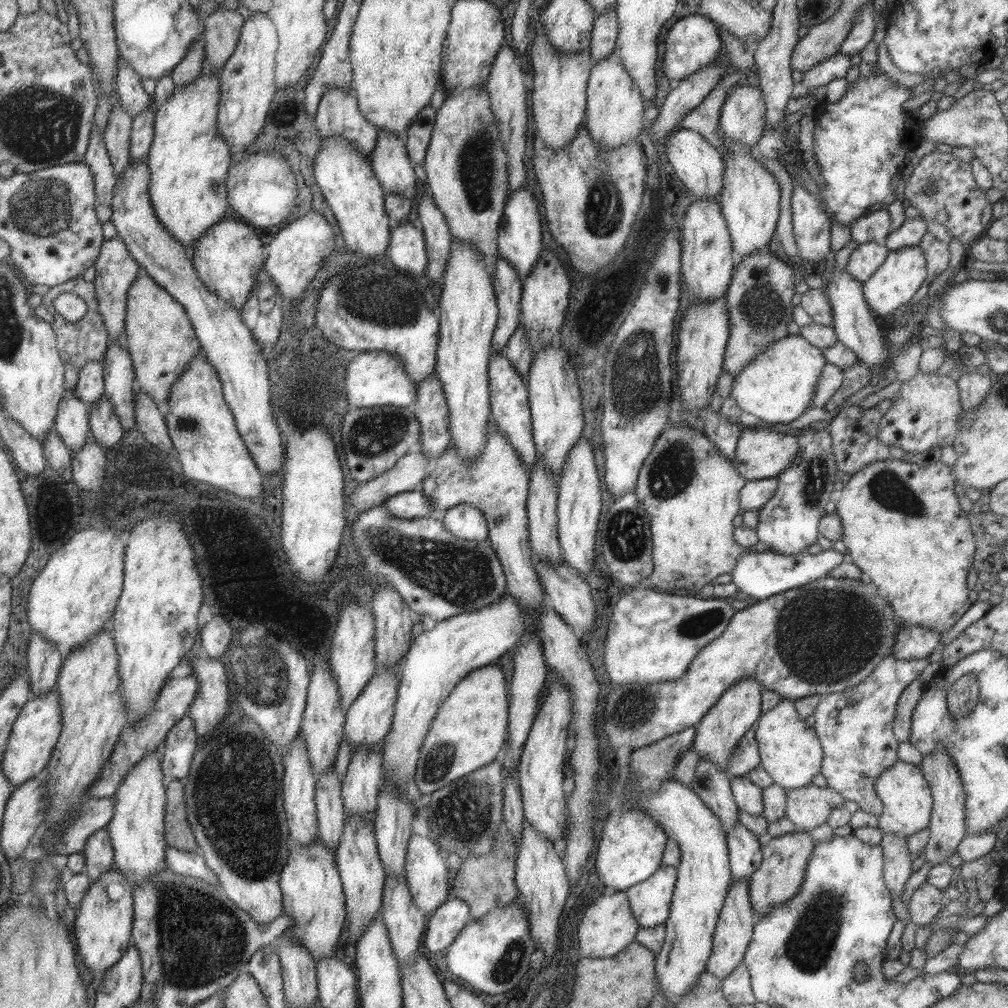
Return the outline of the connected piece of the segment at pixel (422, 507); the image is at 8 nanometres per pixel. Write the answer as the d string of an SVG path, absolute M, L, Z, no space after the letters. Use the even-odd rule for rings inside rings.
M408 491L390 495L382 504L388 512L396 518L419 519L424 517L434 517L442 520L442 516L435 514L431 507L431 502L427 496L419 491Z

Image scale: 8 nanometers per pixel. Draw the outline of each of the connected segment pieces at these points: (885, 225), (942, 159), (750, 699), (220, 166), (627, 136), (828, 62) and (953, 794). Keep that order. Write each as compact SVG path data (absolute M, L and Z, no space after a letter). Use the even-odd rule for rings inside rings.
M882 208L876 212L868 212L849 224L852 240L857 243L875 242L884 245L890 234L890 224L888 210Z
M935 149L921 158L905 184L904 194L909 205L919 211L920 219L926 222L934 220L946 226L966 250L978 237L986 234L989 225L994 221L993 204L986 191L976 184L970 163L962 161L952 153L946 154Z
M742 677L736 684L732 684L722 696L710 708L706 716L698 724L693 747L700 756L693 774L693 781L689 786L701 799L704 804L722 821L725 830L732 830L735 824L739 823L736 801L731 789L731 778L727 774L727 764L730 755L736 748L738 741L756 725L757 720L763 713L761 711L762 686L756 677Z
M203 73L198 80L188 86L176 88L174 94L156 106L154 139L148 155L151 172L150 202L156 212L156 218L176 240L179 240L191 254L199 236L210 225L220 222L231 214L227 200L227 174L231 167L234 149L226 144L218 132L218 107L220 107L220 73Z
M616 52L594 64L587 86L587 110L584 124L588 128L590 140L602 144L608 150L614 150L630 140L636 140L643 132L643 114L645 100L638 86L622 66L622 59Z
M840 51L804 73L800 84L806 87L809 93L810 90L826 86L835 79L846 78L848 69L853 66L850 59L849 54Z
M934 751L923 755L921 769L933 794L933 809L929 824L930 837L923 853L931 866L946 863L955 853L959 842L967 836L967 794L957 764L948 751Z

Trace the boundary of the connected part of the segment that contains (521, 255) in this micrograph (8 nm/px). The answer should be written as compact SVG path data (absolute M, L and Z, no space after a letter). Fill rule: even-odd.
M522 186L509 193L510 198L504 208L504 216L497 238L499 254L514 265L522 282L531 273L539 256L544 251L542 250L542 218L540 218L538 202L532 196L532 192L524 190L524 188L525 186Z

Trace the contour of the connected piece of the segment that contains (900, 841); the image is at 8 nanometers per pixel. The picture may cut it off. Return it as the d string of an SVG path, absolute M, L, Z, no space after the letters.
M884 834L880 845L883 848L885 883L891 894L897 894L901 898L905 882L912 876L913 860L907 838L896 834Z

